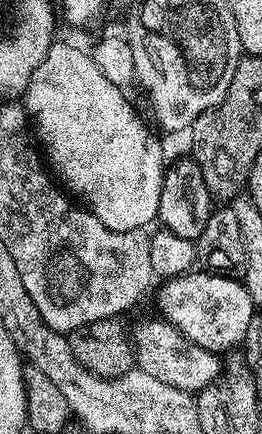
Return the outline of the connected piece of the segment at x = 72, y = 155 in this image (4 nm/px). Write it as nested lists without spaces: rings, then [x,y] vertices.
[[[57,39],[47,51],[43,63],[35,67],[35,75],[31,75],[31,83],[27,83],[23,94],[25,111],[43,150],[44,160],[51,169],[53,164],[52,172],[58,178],[61,176],[65,180],[64,188],[74,198],[82,197],[77,199],[84,202],[89,212],[95,214],[99,223],[104,225],[116,222],[113,220],[117,217],[117,205],[125,205],[128,201],[156,203],[167,168],[167,161],[161,158],[160,143],[149,134],[148,127],[137,118],[136,111],[121,93],[124,93],[122,86],[111,83],[111,79],[95,67],[92,56],[86,50],[84,53]]]

